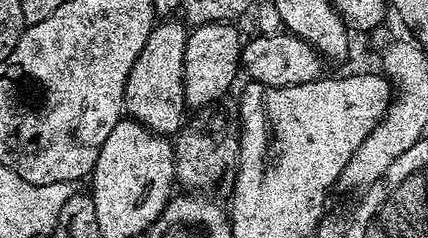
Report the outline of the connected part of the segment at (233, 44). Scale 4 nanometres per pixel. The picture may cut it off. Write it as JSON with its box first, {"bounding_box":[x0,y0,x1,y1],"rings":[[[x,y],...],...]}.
{"bounding_box":[184,22,242,108],"rings":[[[211,22],[195,27],[186,40],[184,61],[184,104],[188,108],[203,108],[216,103],[228,94],[241,73],[240,51],[242,37],[232,22]]]}

